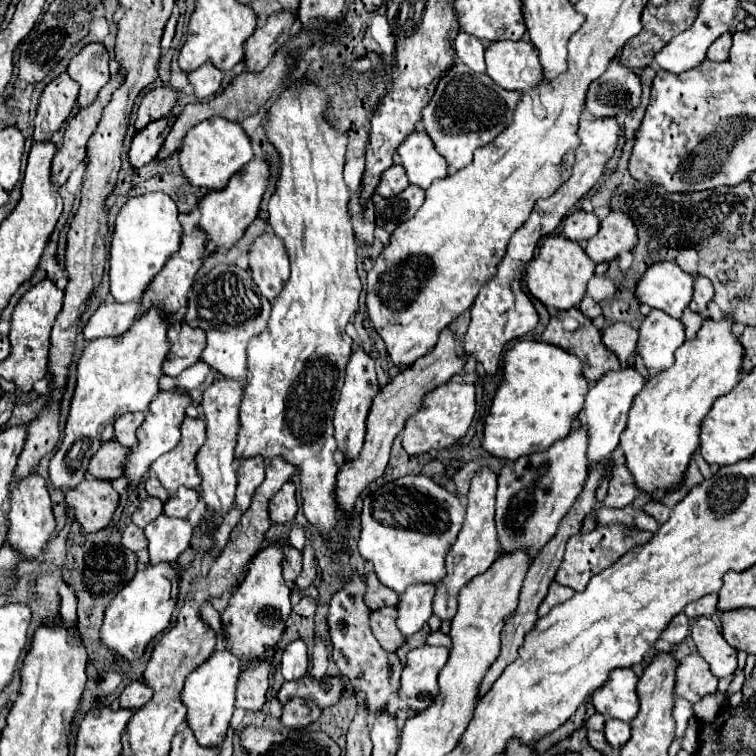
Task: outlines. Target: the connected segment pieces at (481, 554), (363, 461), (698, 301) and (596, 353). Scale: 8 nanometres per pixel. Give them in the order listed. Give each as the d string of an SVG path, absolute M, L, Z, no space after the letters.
M487 466L481 468L473 480L467 494L467 516L465 524L457 536L457 542L451 546L445 566L447 576L437 582L437 594L433 598L433 612L441 620L451 620L457 610L459 590L477 574L483 574L499 556L499 536L495 532L495 492L497 492L497 474Z
M445 328L439 336L437 346L423 358L415 360L415 364L407 370L403 370L401 374L397 374L373 400L371 404L371 412L367 416L367 436L365 436L365 446L359 452L359 456L347 464L341 466L339 474L337 474L337 486L335 486L335 496L339 502L339 508L345 512L351 512L355 506L357 496L375 480L385 472L385 466L389 462L389 452L391 452L391 444L395 440L395 436L403 430L405 422L409 416L413 416L413 412L419 412L423 398L433 392L433 388L437 388L439 384L445 384L451 380L451 376L459 374L463 370L463 360L457 358L455 354L455 342L453 342L453 334L449 328Z
M699 276L699 280L695 282L695 294L693 294L689 308L693 312L703 312L711 300L713 300L713 284L711 284L711 280Z
M559 312L549 320L541 340L573 352L581 360L583 376L589 382L597 382L609 370L619 370L619 358L605 348L601 330L587 316L579 314L579 328L575 332L565 332L561 326L565 314L567 312Z

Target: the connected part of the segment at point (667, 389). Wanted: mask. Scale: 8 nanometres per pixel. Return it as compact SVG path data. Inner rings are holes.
M731 316L721 320L707 318L695 338L677 348L675 364L647 380L645 388L635 396L627 430L621 436L621 448L639 490L651 494L681 484L691 454L699 446L703 418L709 414L715 398L739 384L745 348L733 334L733 324Z

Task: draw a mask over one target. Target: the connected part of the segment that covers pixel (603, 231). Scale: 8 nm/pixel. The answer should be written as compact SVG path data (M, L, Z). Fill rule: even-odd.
M611 212L605 220L601 220L599 232L589 238L583 246L587 256L599 262L615 260L623 250L633 250L637 244L637 228L631 218L621 212Z

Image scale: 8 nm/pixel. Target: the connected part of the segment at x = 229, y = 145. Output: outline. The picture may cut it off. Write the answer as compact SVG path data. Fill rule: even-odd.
M209 118L193 126L183 138L179 150L179 162L185 178L191 186L203 186L207 190L223 190L229 178L239 172L253 158L251 140L241 128L241 124L227 118Z

